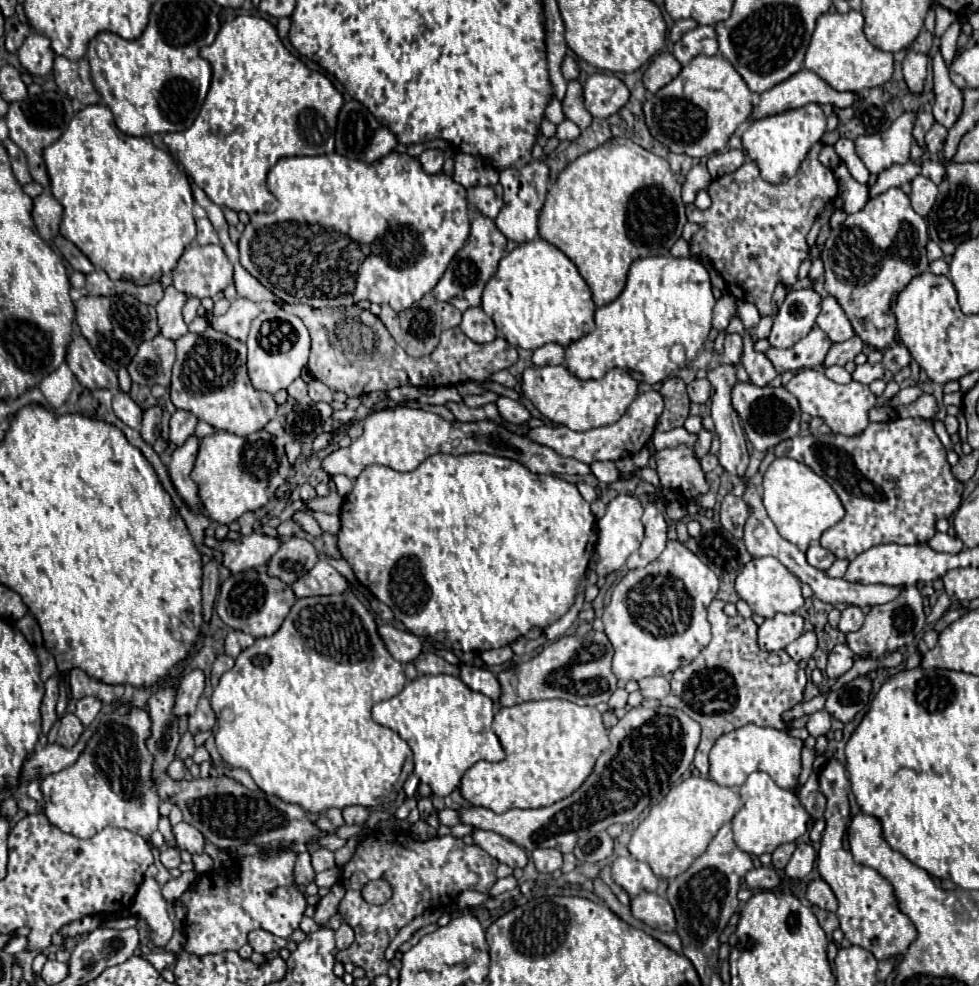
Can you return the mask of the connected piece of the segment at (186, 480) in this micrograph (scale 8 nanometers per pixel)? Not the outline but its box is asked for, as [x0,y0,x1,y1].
[169,435,201,513]

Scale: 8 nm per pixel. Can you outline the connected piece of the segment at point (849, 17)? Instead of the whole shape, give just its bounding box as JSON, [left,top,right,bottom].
[805,13,893,91]

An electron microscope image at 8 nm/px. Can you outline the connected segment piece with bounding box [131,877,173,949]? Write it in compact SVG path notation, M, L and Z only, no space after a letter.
M153 877L143 879L137 895L133 897L131 913L147 921L151 929L151 941L163 949L173 935L173 921L169 919L167 901L161 895L161 887Z

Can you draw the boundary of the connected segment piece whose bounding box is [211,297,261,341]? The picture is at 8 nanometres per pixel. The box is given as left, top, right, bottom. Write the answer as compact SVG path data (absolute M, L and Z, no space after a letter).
M237 297L229 311L221 317L213 317L211 319L211 327L215 331L221 331L233 339L239 339L239 341L245 341L247 335L249 335L249 327L251 327L251 321L261 313L261 307L255 303L255 301L249 301L249 299L243 299L243 297Z

